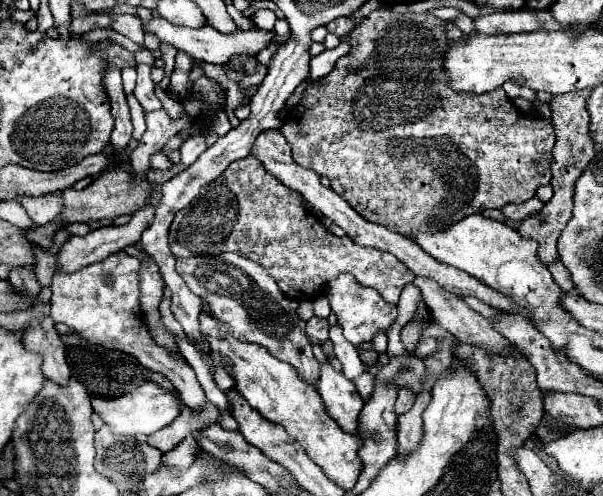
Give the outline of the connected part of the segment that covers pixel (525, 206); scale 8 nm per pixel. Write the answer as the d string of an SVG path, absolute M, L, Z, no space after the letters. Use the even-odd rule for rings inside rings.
M535 195L535 197L531 197L529 201L525 201L525 203L521 203L521 205L507 205L507 207L503 207L501 211L503 211L503 213L507 215L507 219L511 219L511 221L523 221L525 217L537 213L541 207L543 207L543 201Z

